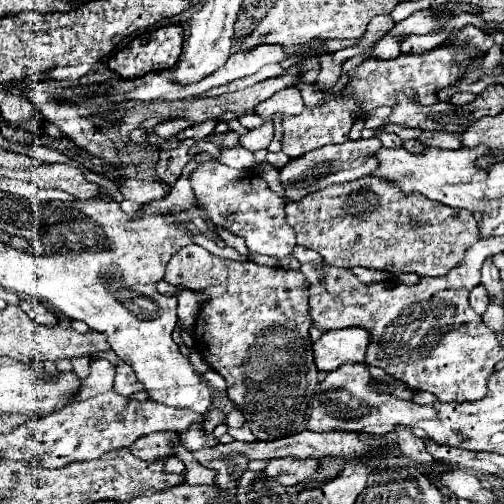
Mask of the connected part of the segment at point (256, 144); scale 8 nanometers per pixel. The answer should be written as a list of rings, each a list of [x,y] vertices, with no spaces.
[[[265,119],[265,124],[259,128],[249,130],[245,135],[240,135],[239,142],[247,150],[255,152],[265,149],[274,136],[274,125],[271,119]]]

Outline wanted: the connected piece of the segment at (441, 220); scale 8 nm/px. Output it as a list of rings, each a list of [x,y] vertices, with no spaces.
[[[363,176],[353,182],[327,186],[313,194],[303,196],[301,200],[291,200],[285,204],[285,214],[289,226],[297,234],[297,242],[305,248],[311,248],[321,254],[331,266],[343,268],[371,268],[385,272],[415,272],[417,276],[443,276],[453,266],[457,266],[467,248],[479,240],[477,220],[467,210],[443,208],[425,196],[403,196],[395,184],[383,184],[371,176]]]

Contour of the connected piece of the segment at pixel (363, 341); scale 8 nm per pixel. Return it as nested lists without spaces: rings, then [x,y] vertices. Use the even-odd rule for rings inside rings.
[[[345,328],[323,332],[323,336],[313,342],[313,360],[317,370],[333,372],[347,362],[363,362],[367,352],[369,336],[363,328]]]

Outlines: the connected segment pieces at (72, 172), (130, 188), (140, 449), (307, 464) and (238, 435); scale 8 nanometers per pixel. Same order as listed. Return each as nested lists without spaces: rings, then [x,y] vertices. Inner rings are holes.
[[[45,164],[37,168],[35,184],[43,188],[59,188],[79,200],[87,200],[99,194],[99,186],[85,180],[85,176],[69,164]]]
[[[123,180],[119,184],[119,192],[125,200],[147,204],[153,200],[161,200],[165,196],[165,188],[161,182],[145,182],[145,180]]]
[[[167,432],[165,434],[151,434],[151,436],[145,436],[139,442],[135,442],[129,450],[133,456],[143,458],[147,462],[169,458],[169,456],[173,456],[171,442],[177,440],[177,436],[179,434],[167,434]]]
[[[279,458],[279,460],[271,460],[267,466],[267,476],[279,480],[283,486],[295,486],[305,482],[311,474],[315,474],[315,470],[319,468],[317,458]]]
[[[244,425],[241,428],[229,428],[228,434],[231,434],[237,441],[253,442],[256,440],[248,426]]]

